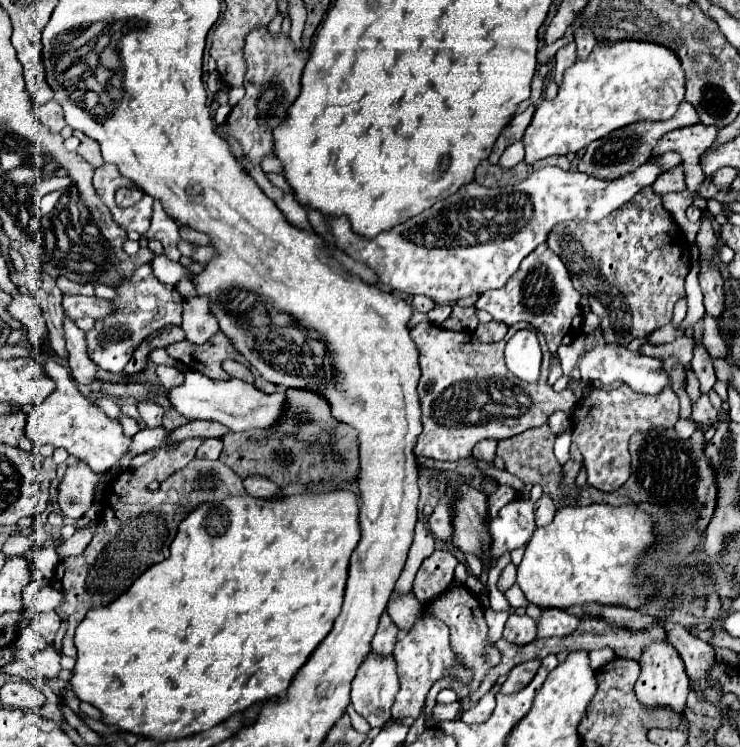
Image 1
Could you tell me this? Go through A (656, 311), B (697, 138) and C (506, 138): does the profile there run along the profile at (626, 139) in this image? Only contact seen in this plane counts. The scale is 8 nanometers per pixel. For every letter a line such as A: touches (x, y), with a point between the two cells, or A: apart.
A: apart
B: touches (669, 132)
C: apart

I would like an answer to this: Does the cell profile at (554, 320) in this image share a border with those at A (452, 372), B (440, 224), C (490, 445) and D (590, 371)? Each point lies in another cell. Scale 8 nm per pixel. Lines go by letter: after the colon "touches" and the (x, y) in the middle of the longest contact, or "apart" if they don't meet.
A: touches (547, 346)
B: touches (516, 269)
C: apart
D: apart

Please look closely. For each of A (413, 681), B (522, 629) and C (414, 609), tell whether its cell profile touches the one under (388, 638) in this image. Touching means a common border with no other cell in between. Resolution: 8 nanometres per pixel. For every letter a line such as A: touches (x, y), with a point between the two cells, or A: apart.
A: touches (394, 647)
B: apart
C: touches (392, 620)

